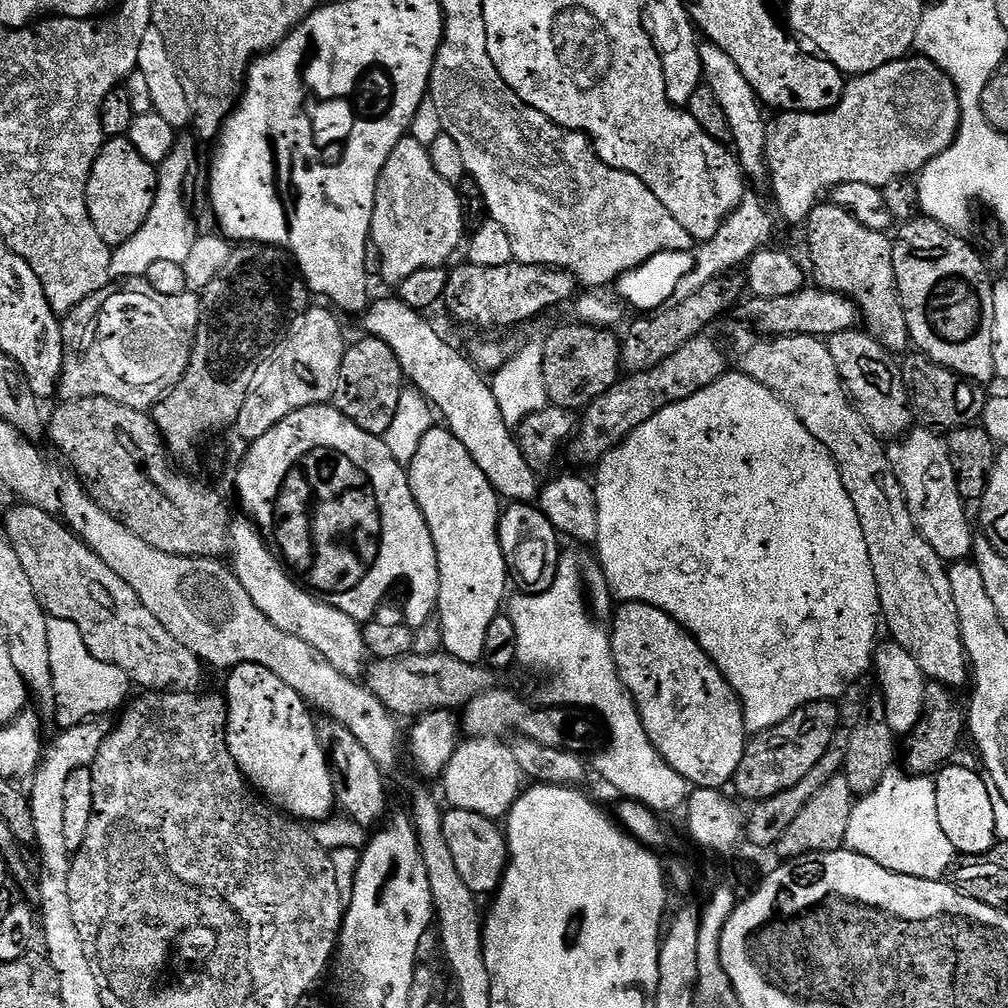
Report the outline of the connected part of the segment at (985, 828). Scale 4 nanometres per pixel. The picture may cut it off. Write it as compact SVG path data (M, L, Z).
M957 762L935 773L936 797L938 798L938 822L942 822L942 831L955 846L957 853L964 856L982 856L997 843L994 834L994 806L990 802L990 793L986 790L984 776L972 768L963 768Z

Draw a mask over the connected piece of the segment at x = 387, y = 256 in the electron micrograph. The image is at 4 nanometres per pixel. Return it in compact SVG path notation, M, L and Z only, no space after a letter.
M409 134L400 139L394 150L390 150L390 158L386 158L386 166L382 166L382 174L378 178L370 233L370 239L382 254L383 282L398 286L406 278L410 278L410 274L418 274L418 270L447 265L447 260L459 248L461 251L462 241L465 239L464 208L460 205L460 196L456 192L459 191L453 184L446 182L446 178L441 178L438 170L434 170L434 162L430 162L427 144L418 142Z

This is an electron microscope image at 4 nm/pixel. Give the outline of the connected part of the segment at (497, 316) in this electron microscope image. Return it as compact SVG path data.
M461 262L456 269L453 267L449 271L442 304L452 311L454 319L464 324L473 324L476 328L512 328L542 315L547 308L567 305L577 292L578 281L565 268L515 262L506 266Z

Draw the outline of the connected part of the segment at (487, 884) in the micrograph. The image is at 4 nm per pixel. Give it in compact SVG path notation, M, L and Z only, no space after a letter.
M449 807L444 812L442 834L446 834L446 842L450 846L455 864L458 865L458 875L462 882L466 882L466 886L470 886L470 890L477 894L495 893L508 869L508 838L505 829L497 821L482 814Z

